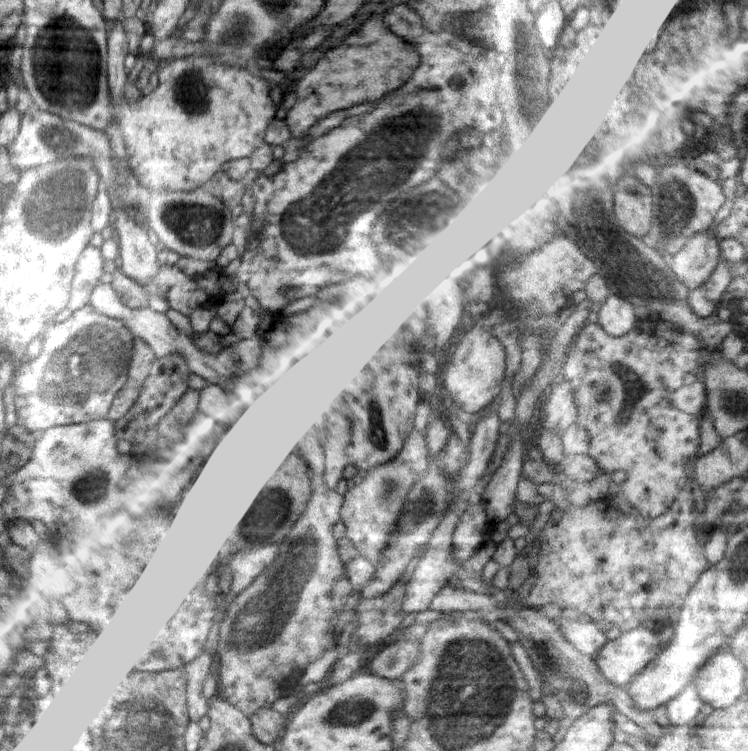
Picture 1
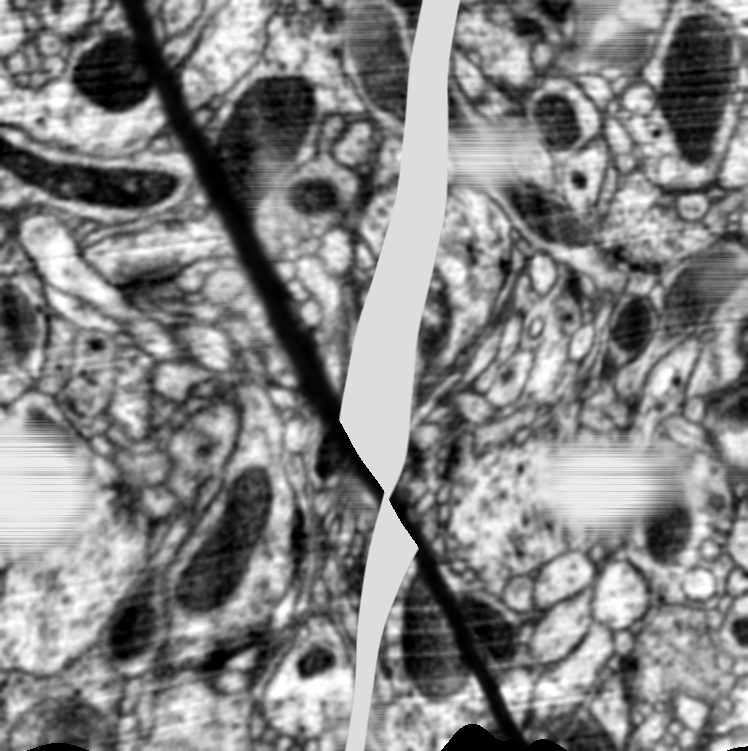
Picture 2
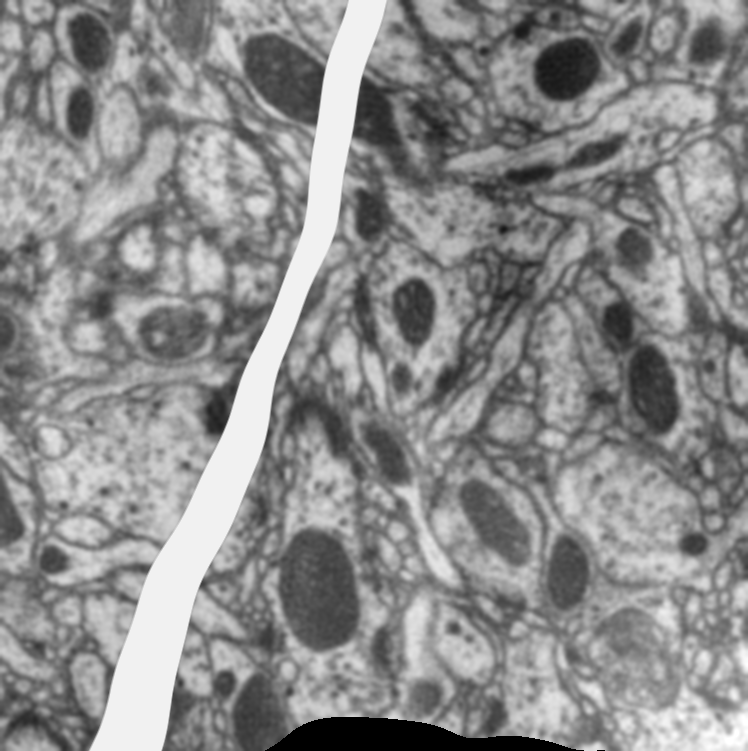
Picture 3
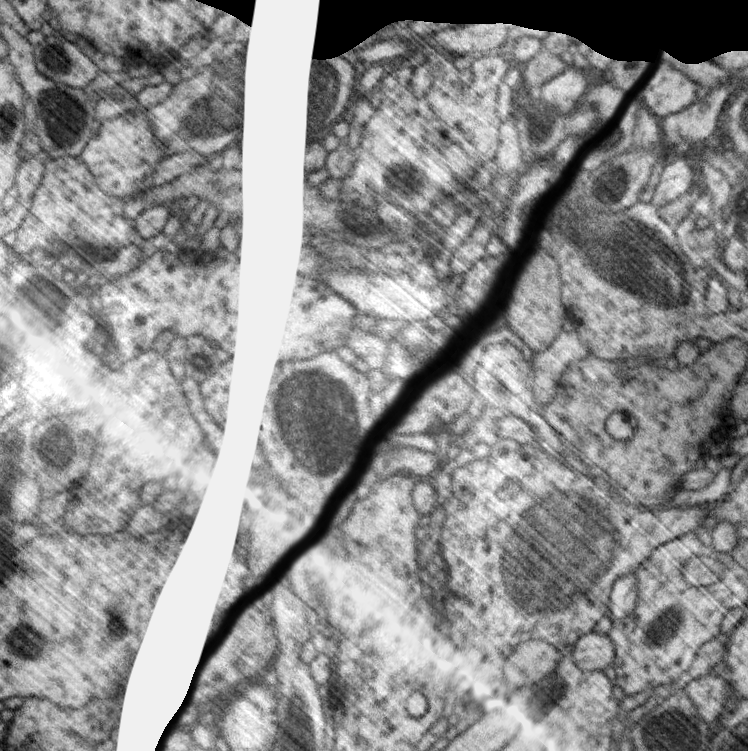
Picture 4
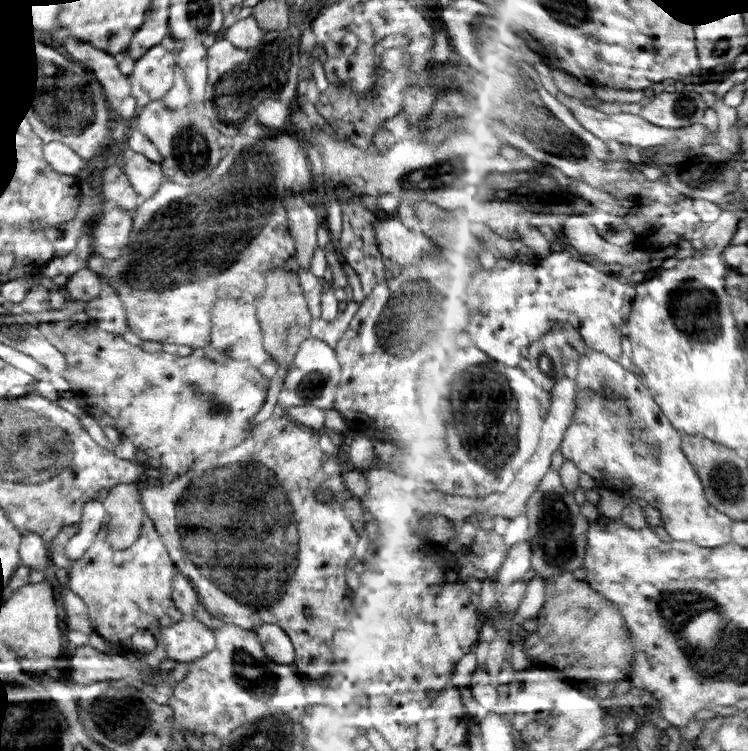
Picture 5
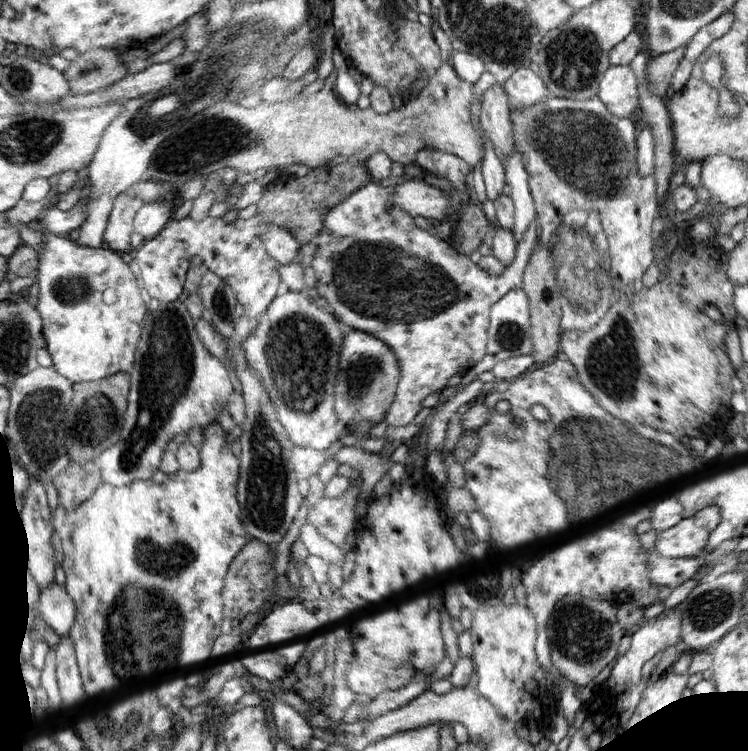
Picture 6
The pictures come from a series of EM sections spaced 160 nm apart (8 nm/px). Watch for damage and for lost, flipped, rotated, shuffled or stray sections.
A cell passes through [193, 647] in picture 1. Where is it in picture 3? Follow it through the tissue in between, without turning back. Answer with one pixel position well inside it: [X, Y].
[646, 533]

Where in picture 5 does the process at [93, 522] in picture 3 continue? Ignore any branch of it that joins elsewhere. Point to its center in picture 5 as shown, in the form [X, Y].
[186, 641]

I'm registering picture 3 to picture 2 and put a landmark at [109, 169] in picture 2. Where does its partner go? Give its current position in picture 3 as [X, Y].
[558, 153]

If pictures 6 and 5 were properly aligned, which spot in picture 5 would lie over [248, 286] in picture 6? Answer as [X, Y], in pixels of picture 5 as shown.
[511, 339]

